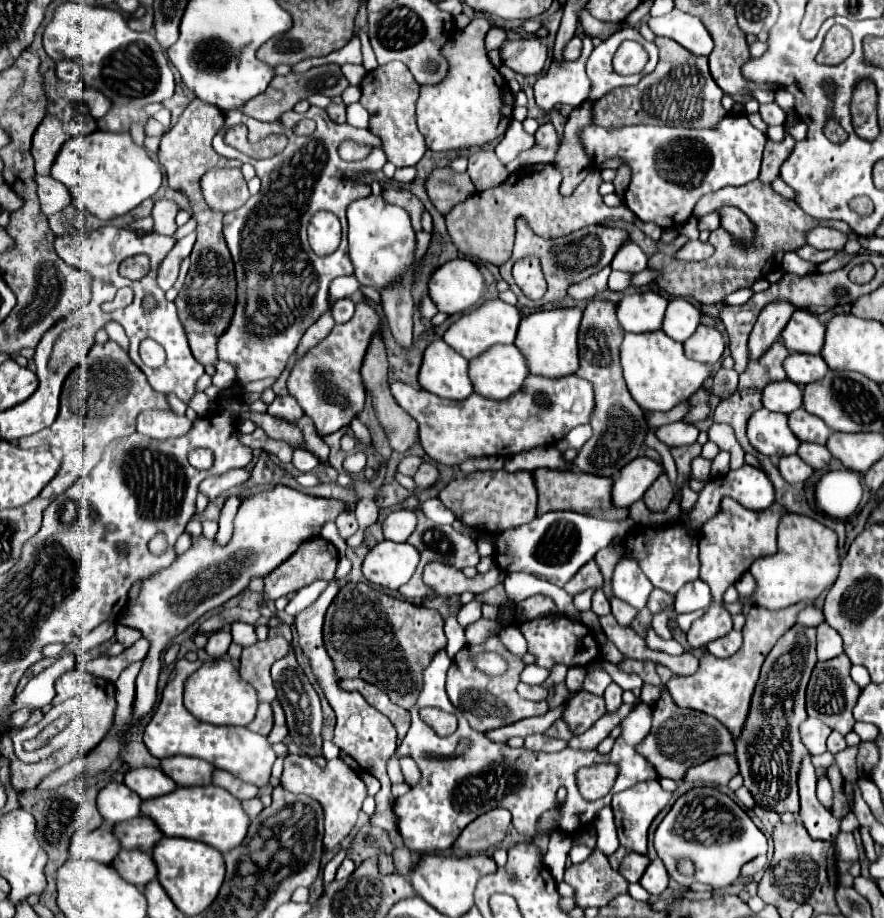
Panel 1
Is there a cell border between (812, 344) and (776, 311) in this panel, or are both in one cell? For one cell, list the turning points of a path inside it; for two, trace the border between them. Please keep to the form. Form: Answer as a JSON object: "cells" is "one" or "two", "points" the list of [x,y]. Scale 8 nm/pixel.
{"cells":"two","points":[[779,340],[781,332],[785,329],[787,322],[789,322],[791,316],[793,315],[793,312],[795,312],[796,309]]}

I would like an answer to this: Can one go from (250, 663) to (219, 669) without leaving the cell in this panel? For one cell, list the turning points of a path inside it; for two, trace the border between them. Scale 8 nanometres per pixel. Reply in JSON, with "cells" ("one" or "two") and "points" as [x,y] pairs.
{"cells":"two","points":[[238,666],[240,677],[245,682],[248,682],[251,686],[253,686],[253,688],[255,688],[260,703]]}

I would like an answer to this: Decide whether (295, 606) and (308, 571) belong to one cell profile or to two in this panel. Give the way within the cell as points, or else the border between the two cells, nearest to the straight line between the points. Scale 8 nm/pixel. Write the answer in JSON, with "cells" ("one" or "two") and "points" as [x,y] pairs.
{"cells":"two","points":[[295,593],[301,590],[301,588],[307,587],[309,586],[309,584],[312,584],[317,580],[329,581]]}

